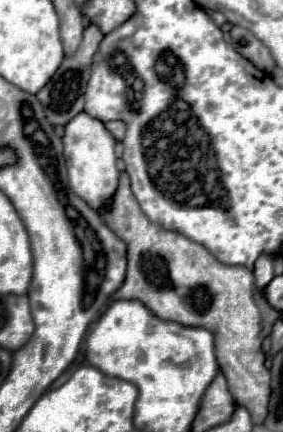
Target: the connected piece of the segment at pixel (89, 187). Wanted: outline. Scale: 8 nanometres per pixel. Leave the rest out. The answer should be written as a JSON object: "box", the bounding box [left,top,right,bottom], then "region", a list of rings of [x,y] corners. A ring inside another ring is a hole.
{"box":[63,112,119,212],"region":[[[81,112],[81,116],[75,116],[65,126],[63,146],[65,146],[65,162],[67,162],[67,170],[69,170],[71,190],[83,202],[87,202],[87,206],[91,206],[95,212],[99,212],[105,206],[111,206],[113,194],[119,184],[119,170],[115,166],[115,162],[117,162],[115,140],[113,140],[113,136],[109,136],[103,122],[93,120],[91,116],[85,116],[85,112]]]}

